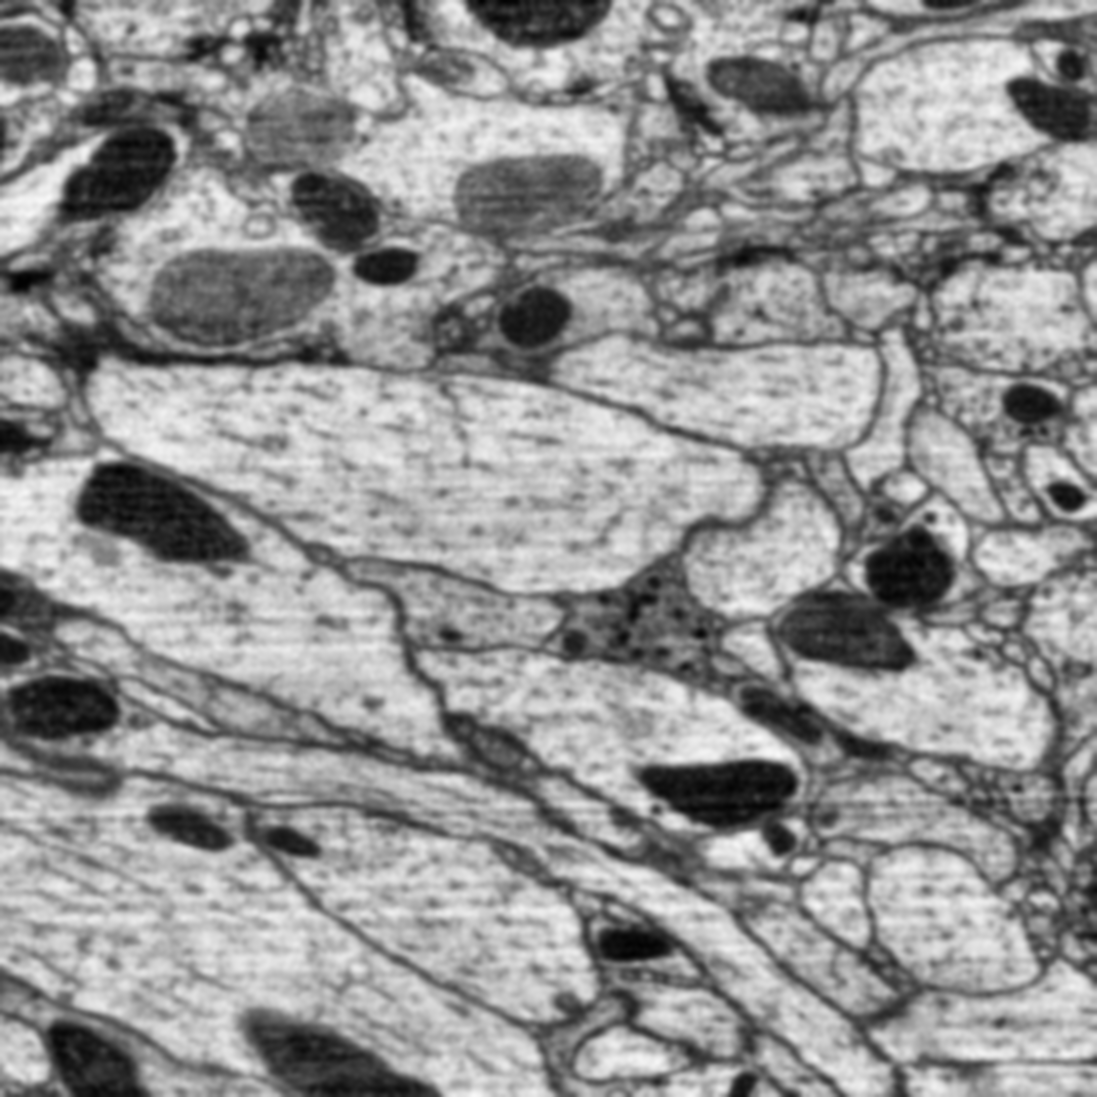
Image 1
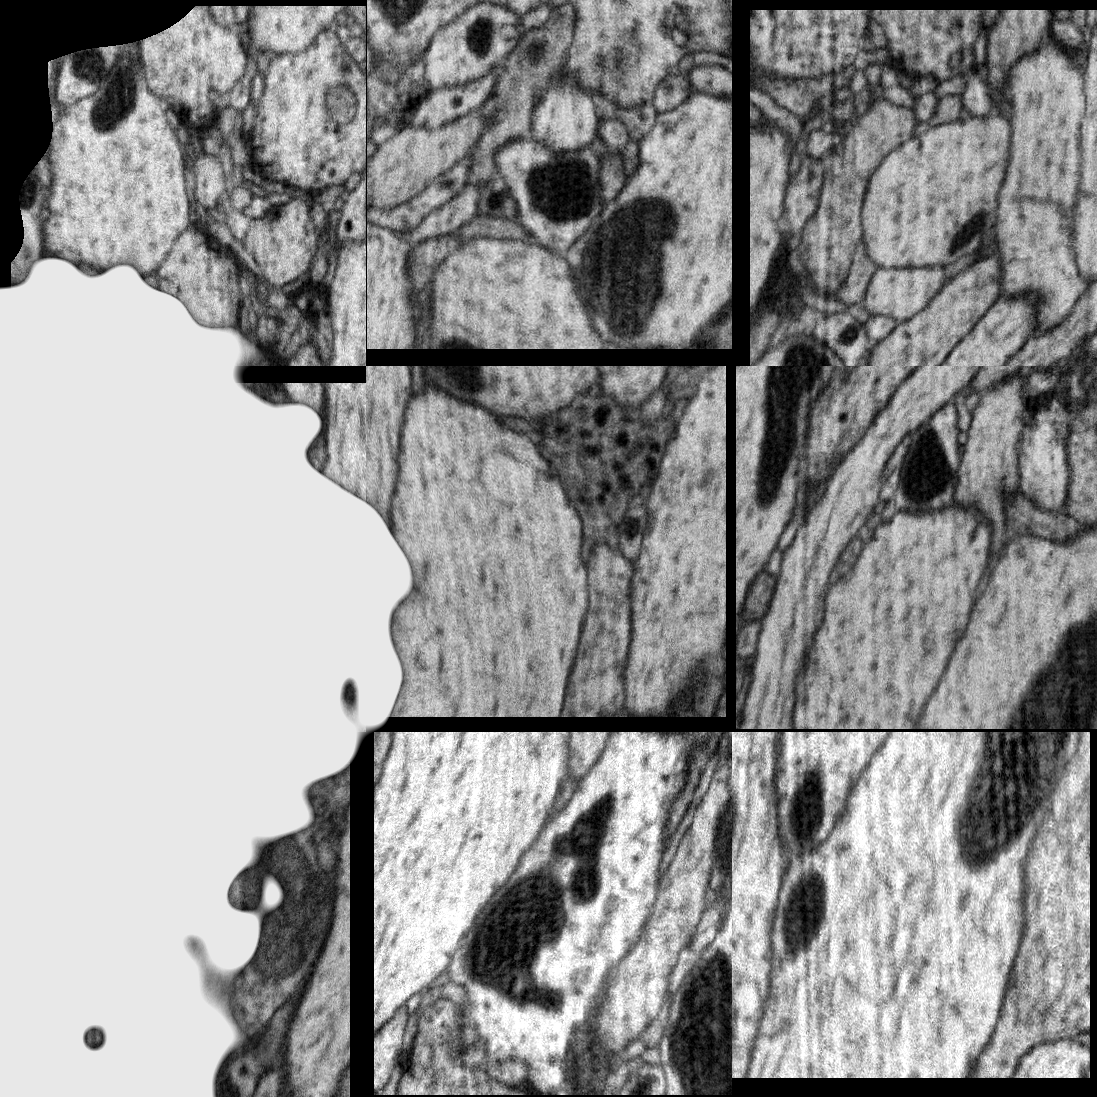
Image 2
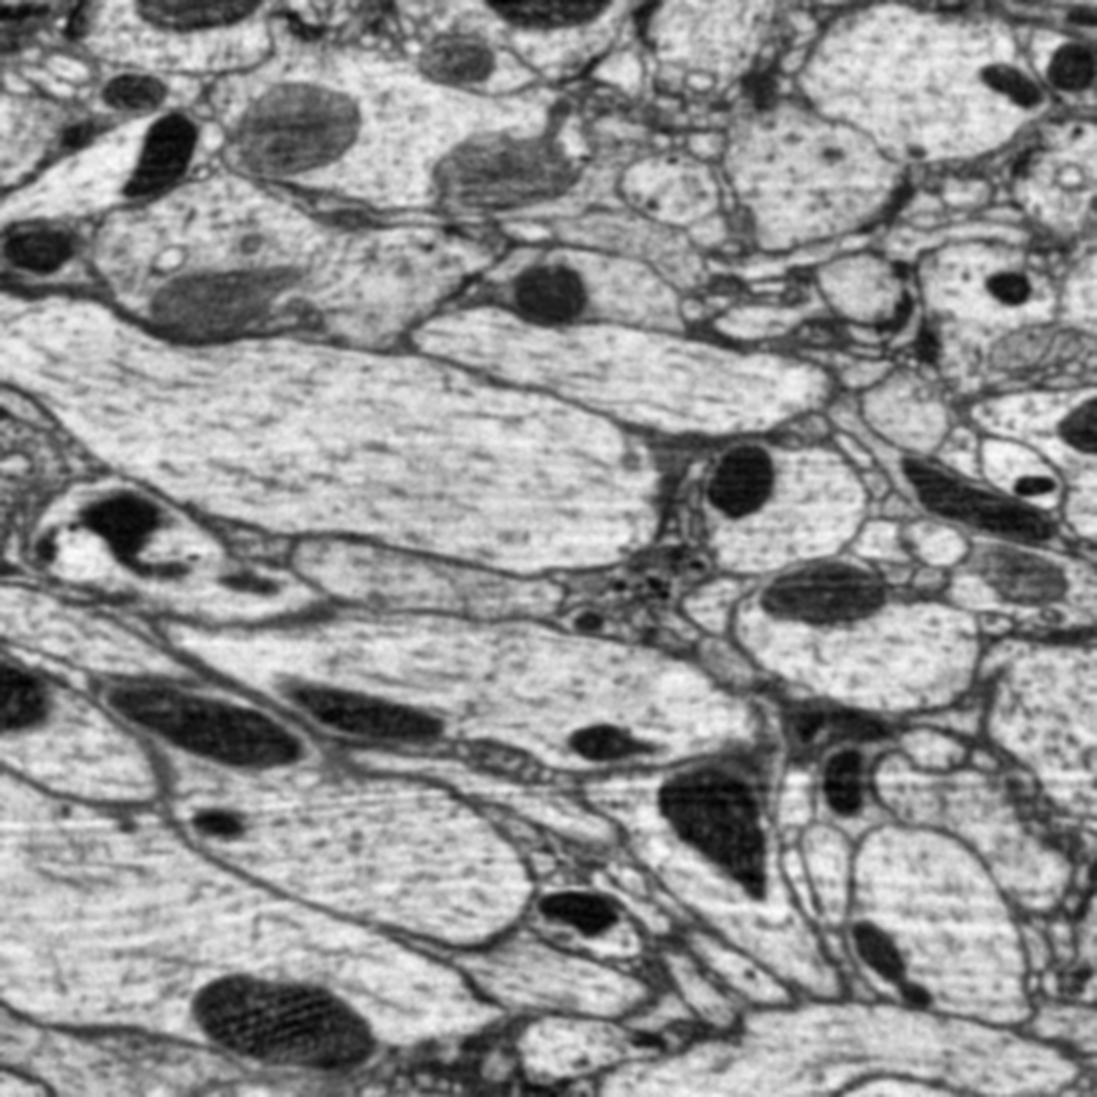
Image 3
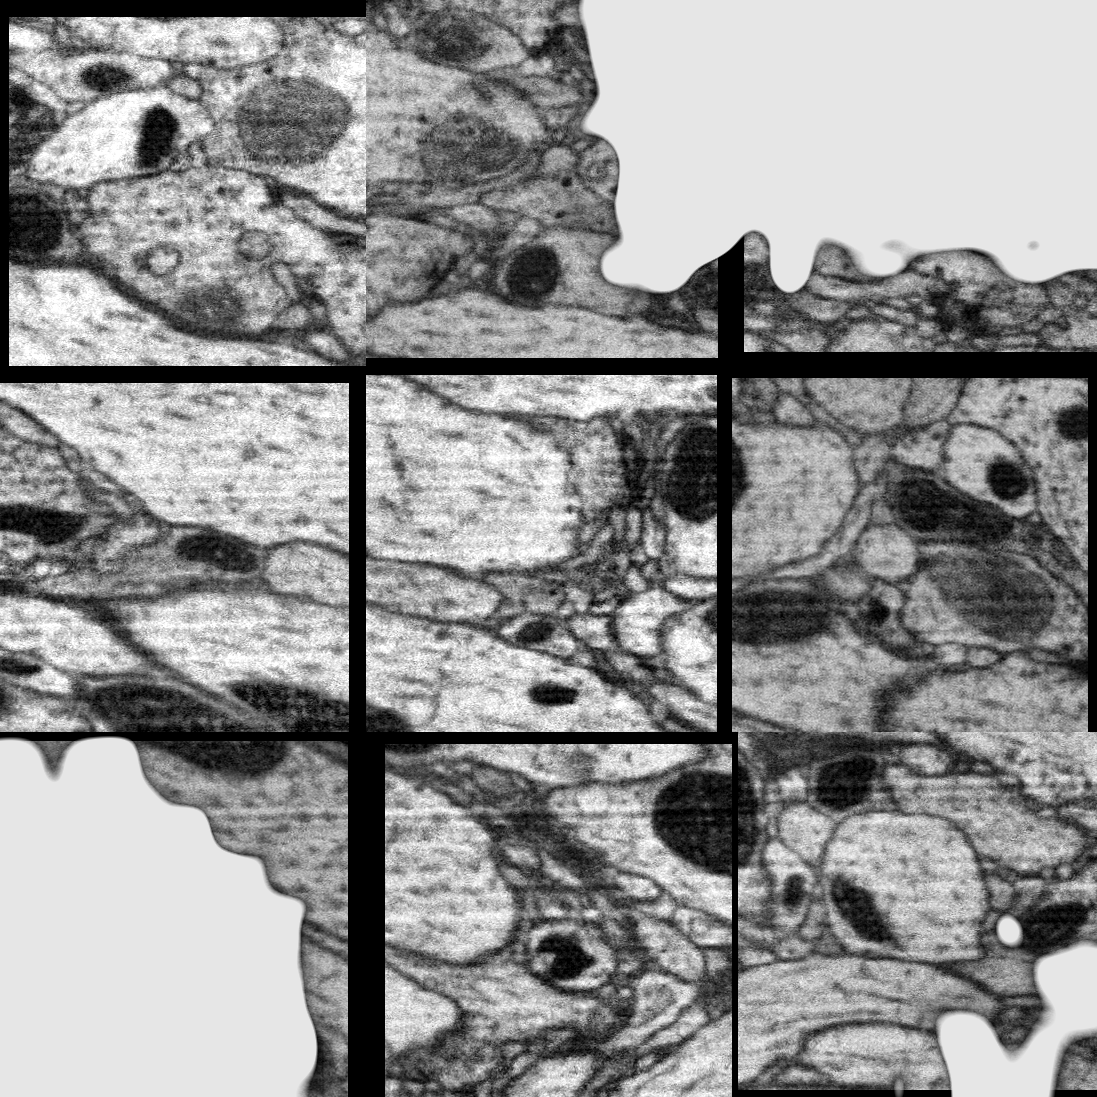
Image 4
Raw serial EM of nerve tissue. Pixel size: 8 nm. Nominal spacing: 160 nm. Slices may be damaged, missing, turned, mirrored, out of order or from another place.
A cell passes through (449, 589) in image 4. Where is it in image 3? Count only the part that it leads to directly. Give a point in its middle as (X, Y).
(345, 568)

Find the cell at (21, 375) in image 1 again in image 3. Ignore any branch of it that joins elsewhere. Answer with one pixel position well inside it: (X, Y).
(18, 406)

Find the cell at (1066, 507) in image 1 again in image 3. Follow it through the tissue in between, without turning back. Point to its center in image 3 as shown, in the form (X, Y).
(1011, 468)

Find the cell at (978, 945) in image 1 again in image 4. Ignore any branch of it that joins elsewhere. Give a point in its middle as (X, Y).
(895, 884)

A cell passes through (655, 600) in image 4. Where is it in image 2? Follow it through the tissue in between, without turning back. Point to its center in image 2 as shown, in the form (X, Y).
(632, 380)

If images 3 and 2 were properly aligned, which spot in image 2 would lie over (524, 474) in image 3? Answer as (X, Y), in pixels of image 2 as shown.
(484, 604)

